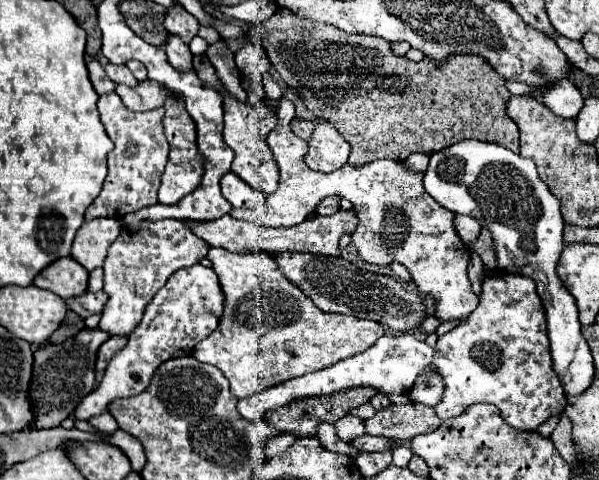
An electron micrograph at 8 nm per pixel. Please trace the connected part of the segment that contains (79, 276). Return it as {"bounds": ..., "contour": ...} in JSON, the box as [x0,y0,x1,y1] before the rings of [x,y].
{"bounds":[33,257,87,299],"contour":[[[63,257],[45,267],[33,281],[41,289],[49,289],[61,299],[69,299],[87,291],[87,269],[81,267],[73,257]]]}

